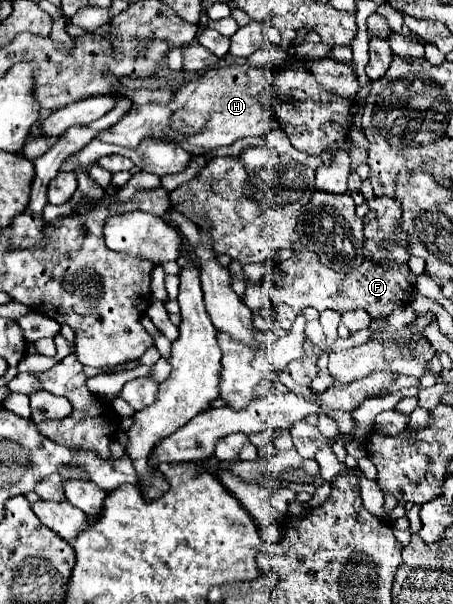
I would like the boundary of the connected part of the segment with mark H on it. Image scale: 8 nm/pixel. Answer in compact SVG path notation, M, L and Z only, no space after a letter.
M232 63L228 67L210 69L200 79L178 89L174 99L166 105L148 103L132 107L120 123L98 133L98 139L134 149L142 139L154 137L172 141L190 155L202 155L214 147L232 145L244 137L266 137L268 131L280 129L274 113L260 99L260 95L272 85L272 77L272 69L252 67L248 63Z

